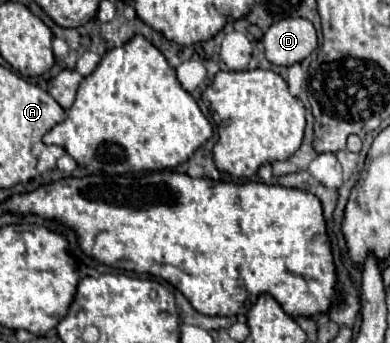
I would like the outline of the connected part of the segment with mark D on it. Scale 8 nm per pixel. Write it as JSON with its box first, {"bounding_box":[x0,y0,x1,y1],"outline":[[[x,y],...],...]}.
{"bounding_box":[262,18,318,66],"outline":[[[284,18],[274,22],[262,38],[266,58],[278,66],[302,62],[318,46],[316,28],[306,18]]]}

